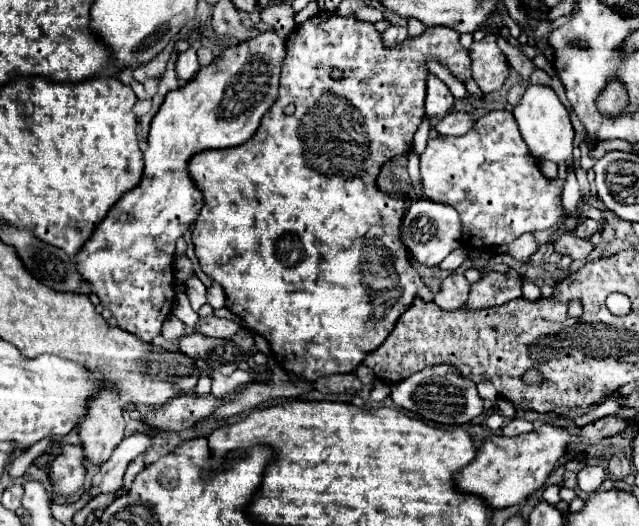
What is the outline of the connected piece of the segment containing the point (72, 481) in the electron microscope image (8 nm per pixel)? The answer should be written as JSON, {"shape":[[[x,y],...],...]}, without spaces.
{"shape":[[[78,444],[64,446],[50,468],[52,486],[56,488],[56,492],[64,496],[72,496],[82,488],[84,476],[86,476],[86,468],[82,458],[82,448]]]}

